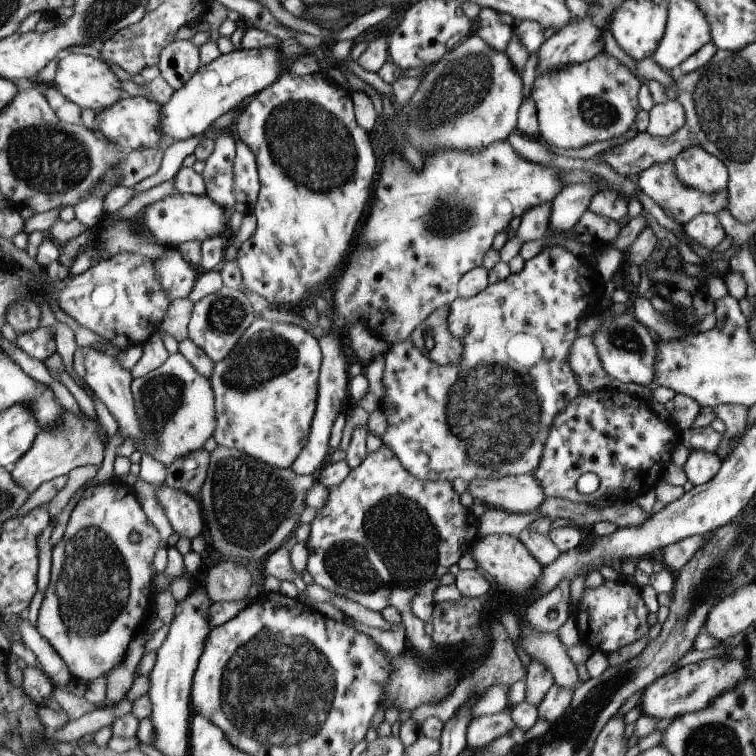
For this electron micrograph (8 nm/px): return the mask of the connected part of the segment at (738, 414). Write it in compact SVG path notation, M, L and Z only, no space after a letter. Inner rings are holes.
M718 405L716 408L712 407L712 410L716 412L716 417L722 419L726 424L726 432L722 433L720 438L720 444L718 444L718 450L715 450L720 460L724 460L731 453L730 442L740 434L744 432L744 428L747 426L748 410L746 406L731 406L731 405Z

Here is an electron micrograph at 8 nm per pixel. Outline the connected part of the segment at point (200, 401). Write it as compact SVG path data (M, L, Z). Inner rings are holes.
M182 353L169 355L156 370L133 379L131 390L138 422L148 437L144 440L145 451L154 460L162 462L166 469L174 464L174 460L180 460L180 456L204 449L206 440L213 436L216 414L210 381L200 376Z

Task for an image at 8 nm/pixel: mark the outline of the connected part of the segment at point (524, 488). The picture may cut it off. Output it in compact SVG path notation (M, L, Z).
M534 473L508 475L492 480L478 478L467 485L475 502L483 503L487 508L505 510L514 514L534 512L546 498Z

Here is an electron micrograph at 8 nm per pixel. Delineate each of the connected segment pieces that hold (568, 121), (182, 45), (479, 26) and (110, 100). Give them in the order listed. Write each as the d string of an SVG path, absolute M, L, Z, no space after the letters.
M603 51L580 62L568 64L551 74L537 73L530 98L536 104L539 139L558 148L584 148L594 142L624 136L641 110L638 90L642 82L628 66Z
M176 38L168 44L157 61L160 78L166 80L175 91L196 74L201 64L199 47L186 38Z
M481 8L474 32L494 50L505 52L512 38L514 27L501 22L500 13L491 8Z
M68 54L61 58L52 83L64 98L72 100L81 109L90 108L97 114L110 108L112 104L116 104L118 100L122 100L126 96L124 88L122 88L122 80L110 70L110 66L104 60L90 55Z

